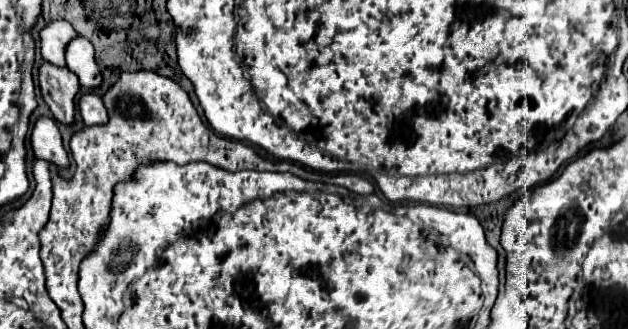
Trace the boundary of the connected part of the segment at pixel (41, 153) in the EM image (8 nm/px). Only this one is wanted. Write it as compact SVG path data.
M51 118L37 120L33 134L31 134L31 146L33 146L37 160L51 162L59 170L69 168L69 156L67 156L67 150L63 148L61 134L59 134L55 120L51 120Z

